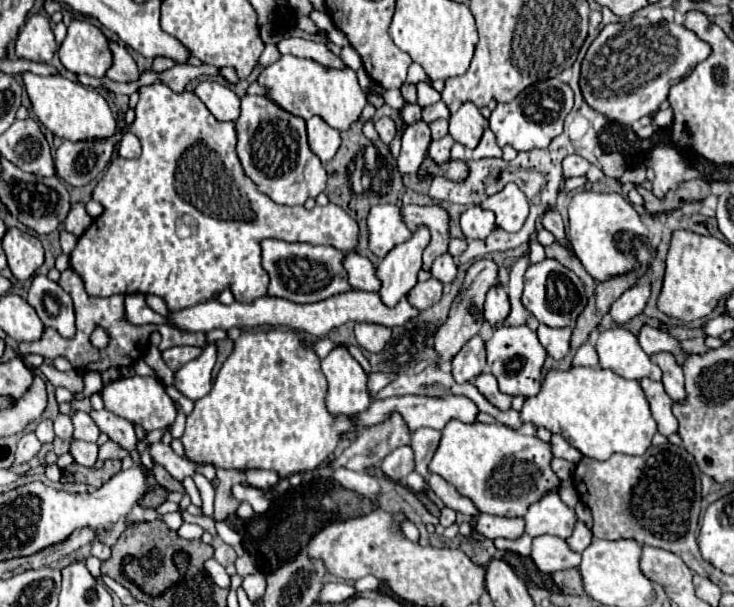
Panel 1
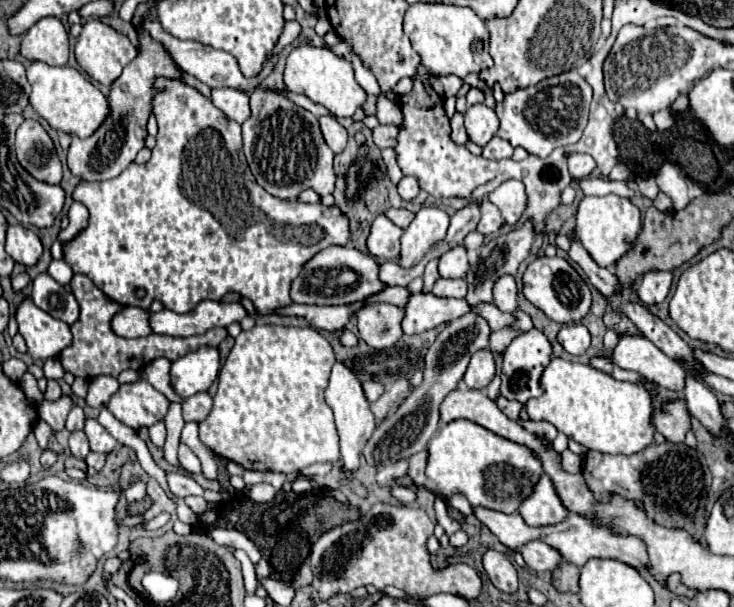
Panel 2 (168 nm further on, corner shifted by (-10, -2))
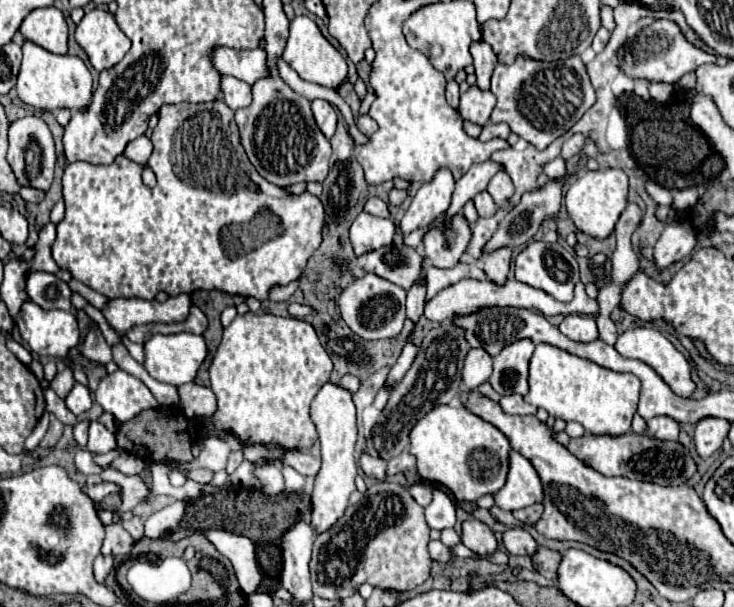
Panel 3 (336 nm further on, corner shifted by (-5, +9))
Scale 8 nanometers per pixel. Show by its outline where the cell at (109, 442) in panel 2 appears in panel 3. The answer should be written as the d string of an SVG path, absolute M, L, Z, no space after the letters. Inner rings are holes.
M91 420L87 448L89 448L89 452L95 452L95 454L109 452L115 448L115 436L99 420Z

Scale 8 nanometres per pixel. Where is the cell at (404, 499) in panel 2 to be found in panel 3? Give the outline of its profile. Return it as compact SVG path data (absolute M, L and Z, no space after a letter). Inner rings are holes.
M411 484L411 486L407 486L407 490L421 506L427 506L431 502L431 486L427 486L427 484Z

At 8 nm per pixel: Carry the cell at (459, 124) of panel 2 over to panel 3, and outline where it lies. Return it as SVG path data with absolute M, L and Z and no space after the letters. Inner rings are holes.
M455 80L447 82L447 102L451 108L459 108L459 84Z

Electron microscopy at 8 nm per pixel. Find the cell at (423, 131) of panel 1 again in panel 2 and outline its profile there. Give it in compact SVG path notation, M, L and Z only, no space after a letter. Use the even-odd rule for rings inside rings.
M402 177L402 181L398 183L398 193L404 201L412 201L418 195L418 191L420 191L420 187L418 187L416 179L412 179L412 177Z

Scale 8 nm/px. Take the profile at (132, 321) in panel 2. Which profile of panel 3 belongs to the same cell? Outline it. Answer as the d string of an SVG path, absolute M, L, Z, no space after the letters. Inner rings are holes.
M71 280L69 286L71 286L71 290L79 292L91 306L95 306L95 308L99 308L99 310L103 310L103 304L107 304L107 300L109 300L107 296L103 296L103 294L99 294L99 292L95 292L95 290L91 290L89 286L81 284L79 280Z

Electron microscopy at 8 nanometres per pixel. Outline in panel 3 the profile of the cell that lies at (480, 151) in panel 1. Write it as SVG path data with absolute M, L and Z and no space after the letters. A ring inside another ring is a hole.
M489 122L489 124L483 126L483 132L481 132L479 140L483 140L483 142L493 140L493 138L503 138L503 140L507 140L509 134L511 134L511 130L509 130L507 124L503 124L503 122L501 122L501 124L493 124L493 122Z

